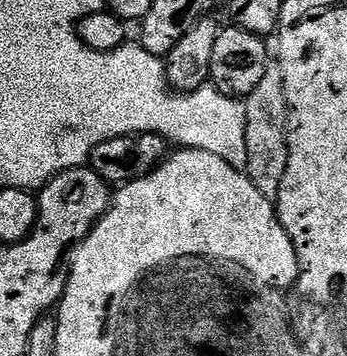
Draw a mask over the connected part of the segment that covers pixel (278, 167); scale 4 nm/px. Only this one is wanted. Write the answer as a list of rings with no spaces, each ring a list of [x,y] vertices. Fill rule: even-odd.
[[[271,63],[256,86],[244,98],[246,106],[246,126],[244,127],[244,143],[248,149],[248,163],[245,174],[250,182],[260,191],[260,195],[274,199],[280,191],[280,183],[284,183],[284,171],[288,167],[288,139],[286,130],[290,120],[290,108],[286,102],[284,91],[284,75],[282,67]]]

